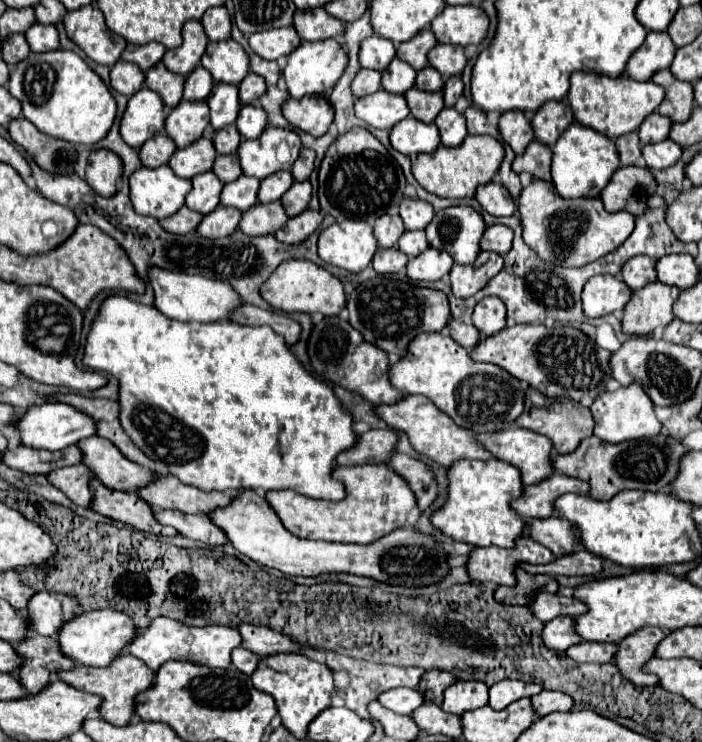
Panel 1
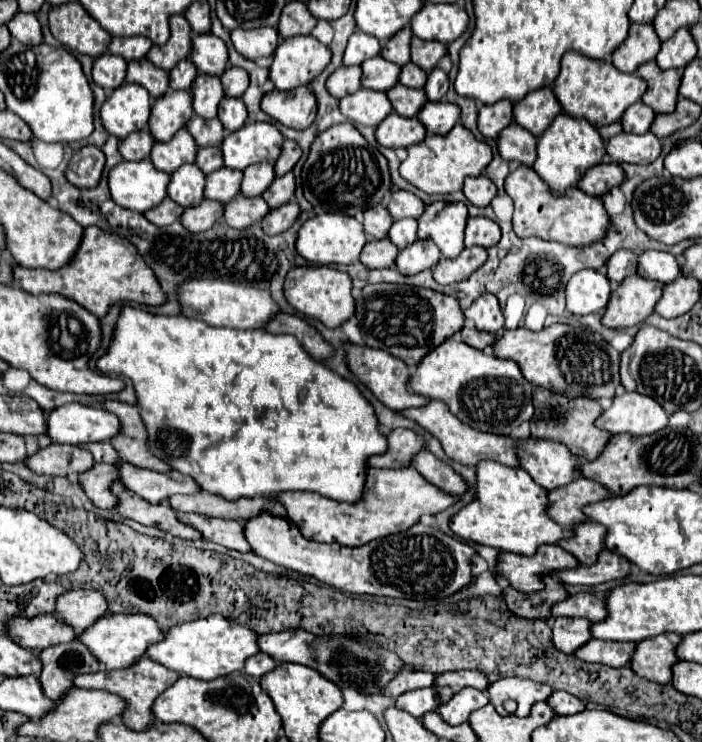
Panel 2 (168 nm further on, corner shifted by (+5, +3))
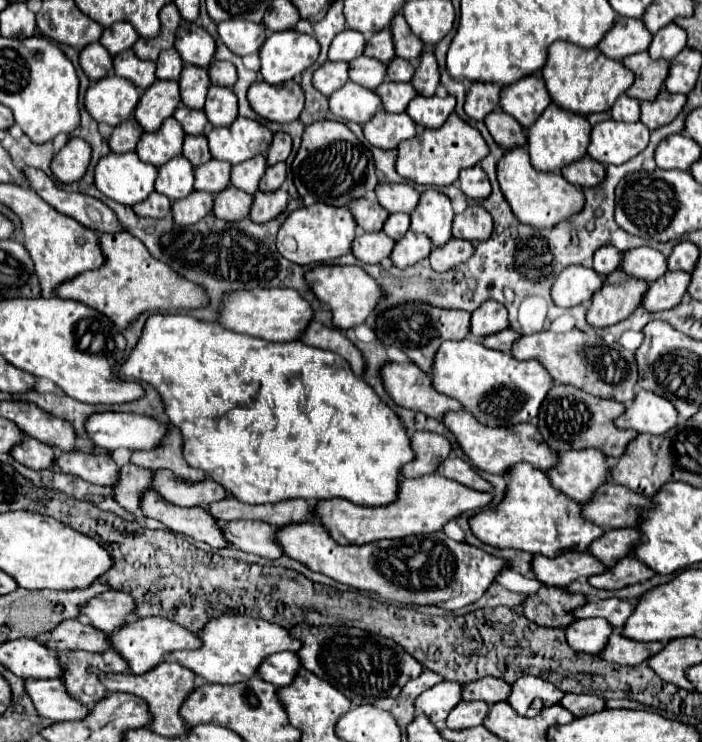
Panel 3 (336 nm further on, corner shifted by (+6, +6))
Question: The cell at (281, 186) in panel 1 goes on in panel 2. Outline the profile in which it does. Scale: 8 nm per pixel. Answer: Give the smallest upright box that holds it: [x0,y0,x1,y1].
[242,164,276,196]

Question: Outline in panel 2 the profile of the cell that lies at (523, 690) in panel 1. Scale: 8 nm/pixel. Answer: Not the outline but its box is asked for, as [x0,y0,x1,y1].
[488,678,552,716]

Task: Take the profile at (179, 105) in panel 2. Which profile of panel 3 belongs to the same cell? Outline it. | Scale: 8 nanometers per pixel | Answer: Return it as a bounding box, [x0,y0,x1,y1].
[135,79,181,131]

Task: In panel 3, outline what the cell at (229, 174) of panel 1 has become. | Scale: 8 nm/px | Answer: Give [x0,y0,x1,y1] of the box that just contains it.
[181,135,211,167]

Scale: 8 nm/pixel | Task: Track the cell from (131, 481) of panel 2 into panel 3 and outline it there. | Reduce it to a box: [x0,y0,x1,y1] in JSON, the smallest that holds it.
[153,471,229,507]

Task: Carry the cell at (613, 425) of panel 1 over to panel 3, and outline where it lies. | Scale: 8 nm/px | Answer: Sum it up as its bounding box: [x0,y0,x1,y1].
[617,391,677,435]

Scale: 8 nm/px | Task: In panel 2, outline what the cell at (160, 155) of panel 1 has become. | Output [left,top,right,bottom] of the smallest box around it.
[120,130,156,160]

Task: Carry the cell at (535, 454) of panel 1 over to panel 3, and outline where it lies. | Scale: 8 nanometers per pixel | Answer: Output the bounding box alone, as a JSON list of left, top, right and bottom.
[547,449,611,503]

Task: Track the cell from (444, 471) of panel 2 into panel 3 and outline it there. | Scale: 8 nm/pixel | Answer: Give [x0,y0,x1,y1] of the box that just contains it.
[437,457,493,491]

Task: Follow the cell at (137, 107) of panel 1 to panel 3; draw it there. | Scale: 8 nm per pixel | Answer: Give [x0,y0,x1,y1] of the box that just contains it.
[83,75,139,127]

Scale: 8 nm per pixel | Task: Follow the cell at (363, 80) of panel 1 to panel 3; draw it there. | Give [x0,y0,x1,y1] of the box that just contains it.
[313,63,349,97]

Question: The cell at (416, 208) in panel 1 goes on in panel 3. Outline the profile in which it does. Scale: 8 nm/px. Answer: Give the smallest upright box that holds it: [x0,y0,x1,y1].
[375,183,419,213]

